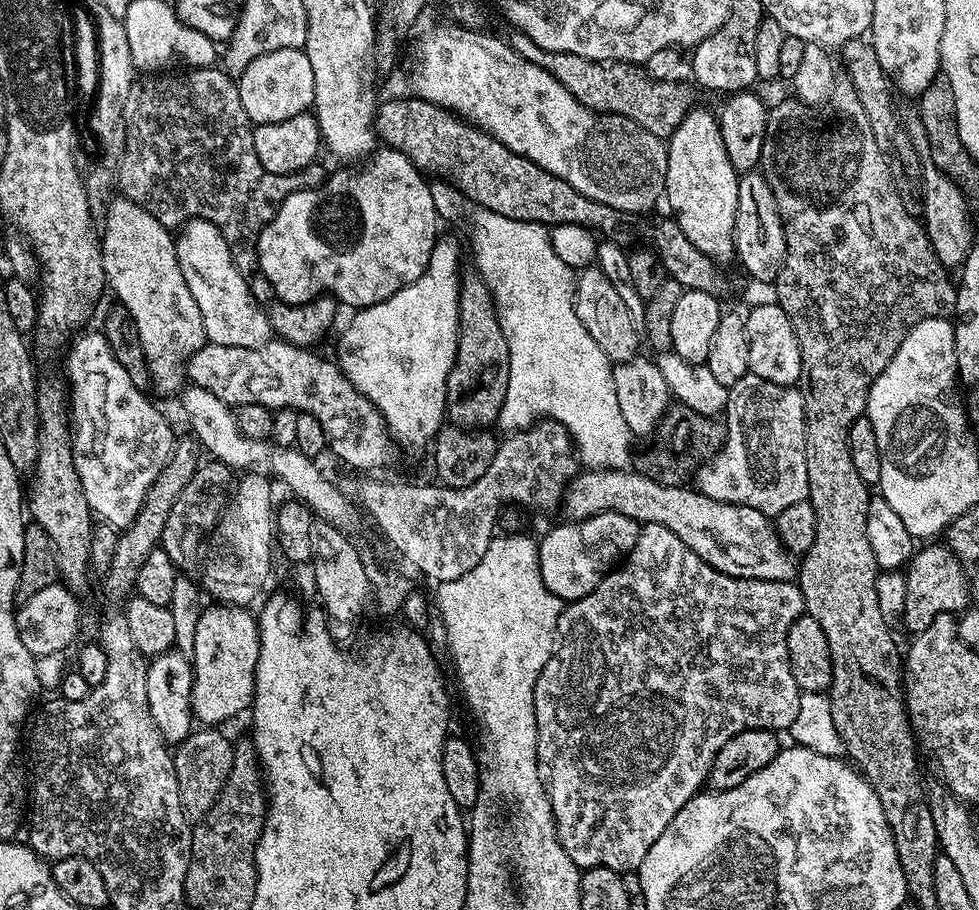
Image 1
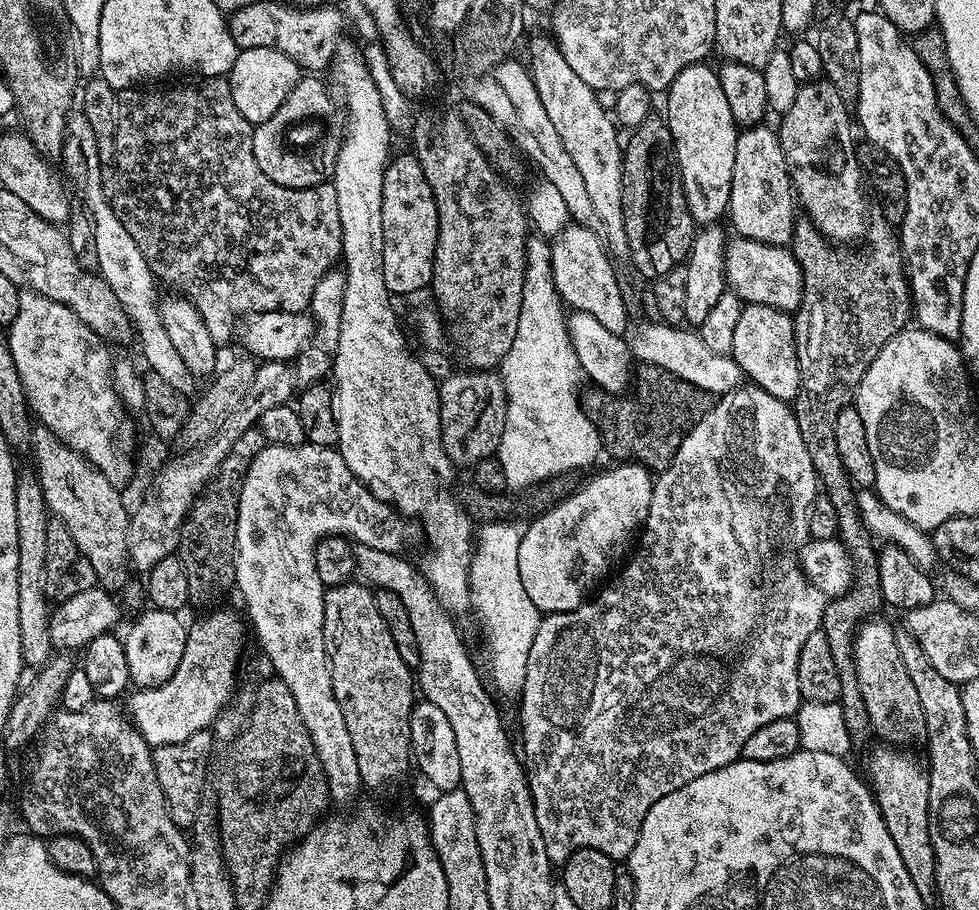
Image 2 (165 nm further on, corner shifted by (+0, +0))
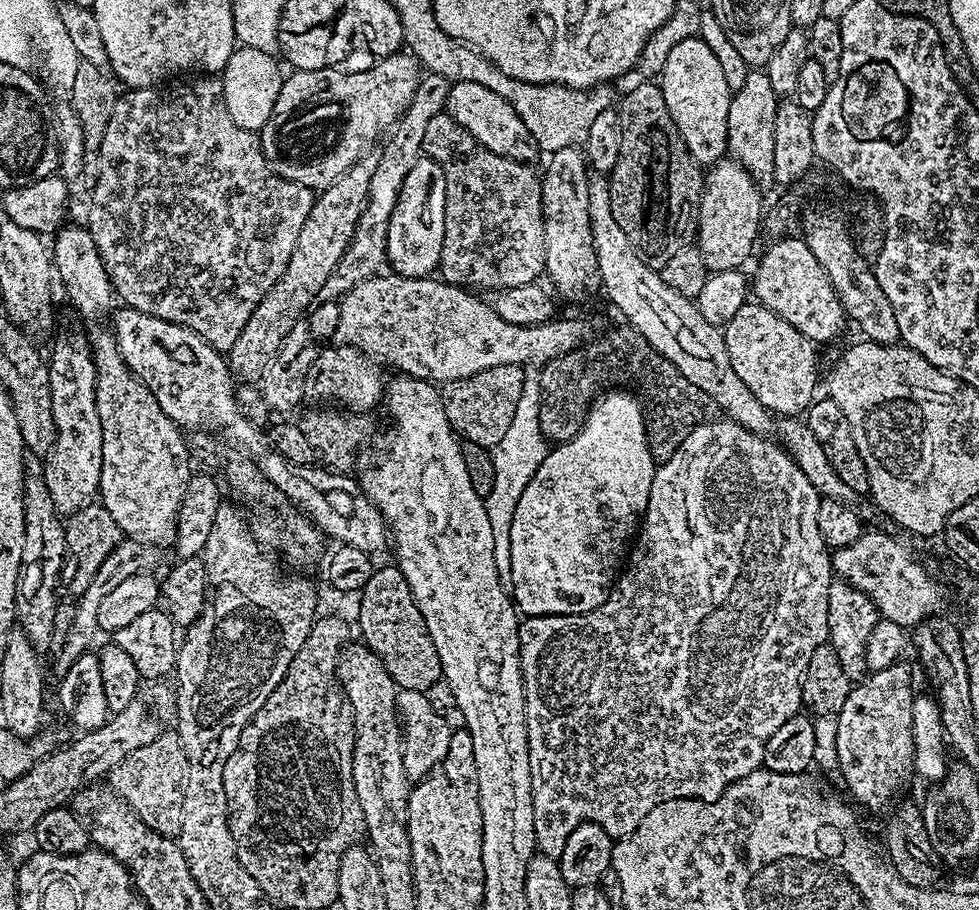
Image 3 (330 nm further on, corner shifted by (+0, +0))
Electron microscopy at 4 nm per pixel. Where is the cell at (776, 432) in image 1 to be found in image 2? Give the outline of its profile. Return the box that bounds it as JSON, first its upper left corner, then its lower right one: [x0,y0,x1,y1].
[518,386,829,866]

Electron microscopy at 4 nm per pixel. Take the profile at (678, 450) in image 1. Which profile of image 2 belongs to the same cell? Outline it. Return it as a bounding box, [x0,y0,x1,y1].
[582,364,714,468]

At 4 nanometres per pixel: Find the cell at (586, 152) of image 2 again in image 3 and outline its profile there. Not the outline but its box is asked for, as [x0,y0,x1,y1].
[588,175,774,434]

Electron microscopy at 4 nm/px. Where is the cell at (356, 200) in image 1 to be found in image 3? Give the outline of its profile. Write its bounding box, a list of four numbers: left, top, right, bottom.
[387,155,446,278]

